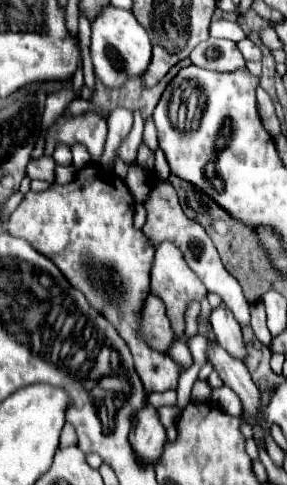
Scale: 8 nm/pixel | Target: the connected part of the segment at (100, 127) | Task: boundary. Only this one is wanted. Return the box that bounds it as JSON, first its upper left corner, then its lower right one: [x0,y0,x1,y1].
[45,115,107,161]

